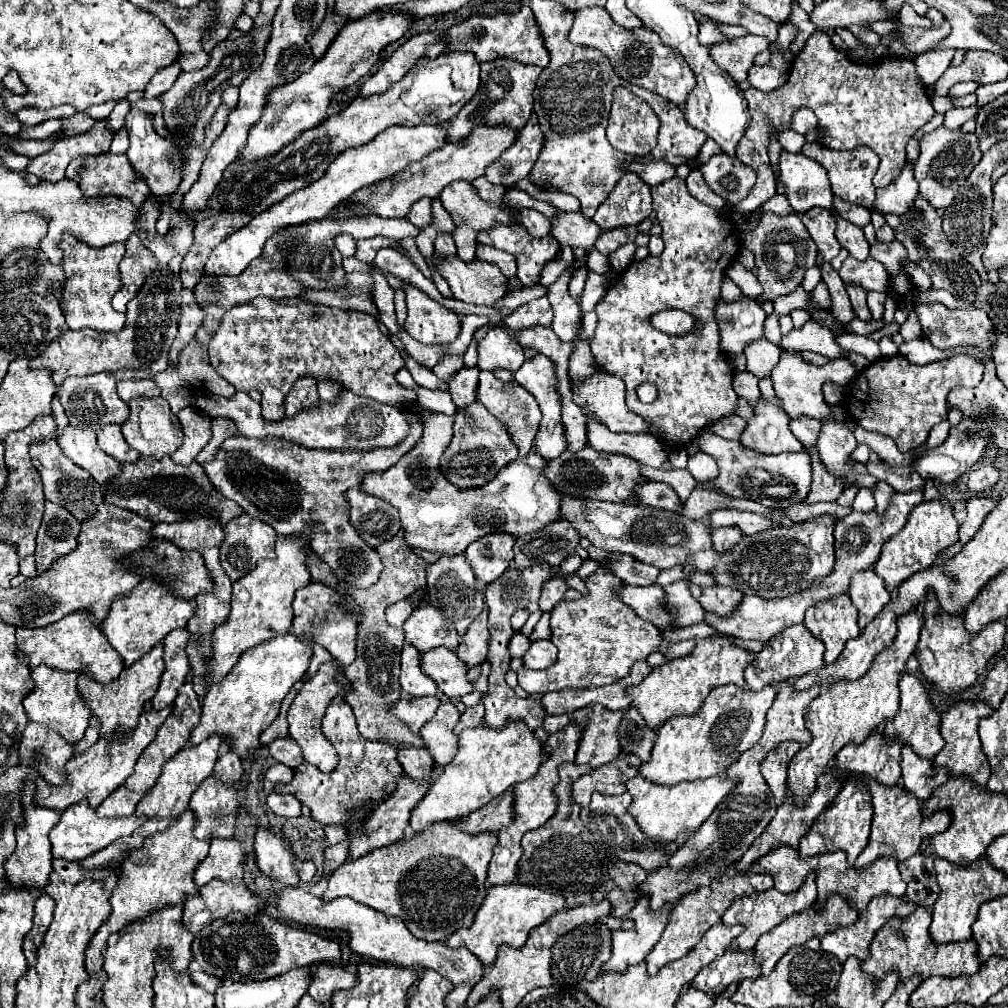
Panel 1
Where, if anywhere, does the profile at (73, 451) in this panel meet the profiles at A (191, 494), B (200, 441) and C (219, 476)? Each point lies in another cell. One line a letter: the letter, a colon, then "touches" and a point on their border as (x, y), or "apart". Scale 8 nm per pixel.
A: touches (114, 475)
B: apart
C: apart

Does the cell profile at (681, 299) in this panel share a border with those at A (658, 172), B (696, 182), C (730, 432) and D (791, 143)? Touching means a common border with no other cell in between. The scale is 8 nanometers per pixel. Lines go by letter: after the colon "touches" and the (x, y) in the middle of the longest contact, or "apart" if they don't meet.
A: touches (663, 180)
B: touches (698, 199)
C: touches (721, 419)
D: apart

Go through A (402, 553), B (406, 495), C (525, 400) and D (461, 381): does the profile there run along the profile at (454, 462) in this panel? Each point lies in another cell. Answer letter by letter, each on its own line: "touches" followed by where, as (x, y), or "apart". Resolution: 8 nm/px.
A: apart
B: touches (453, 483)
C: touches (502, 422)
D: touches (466, 405)

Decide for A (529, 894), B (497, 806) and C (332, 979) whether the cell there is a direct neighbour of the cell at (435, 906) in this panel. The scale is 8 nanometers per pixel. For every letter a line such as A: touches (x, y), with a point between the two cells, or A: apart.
A: touches (473, 916)
B: touches (468, 833)
C: apart

